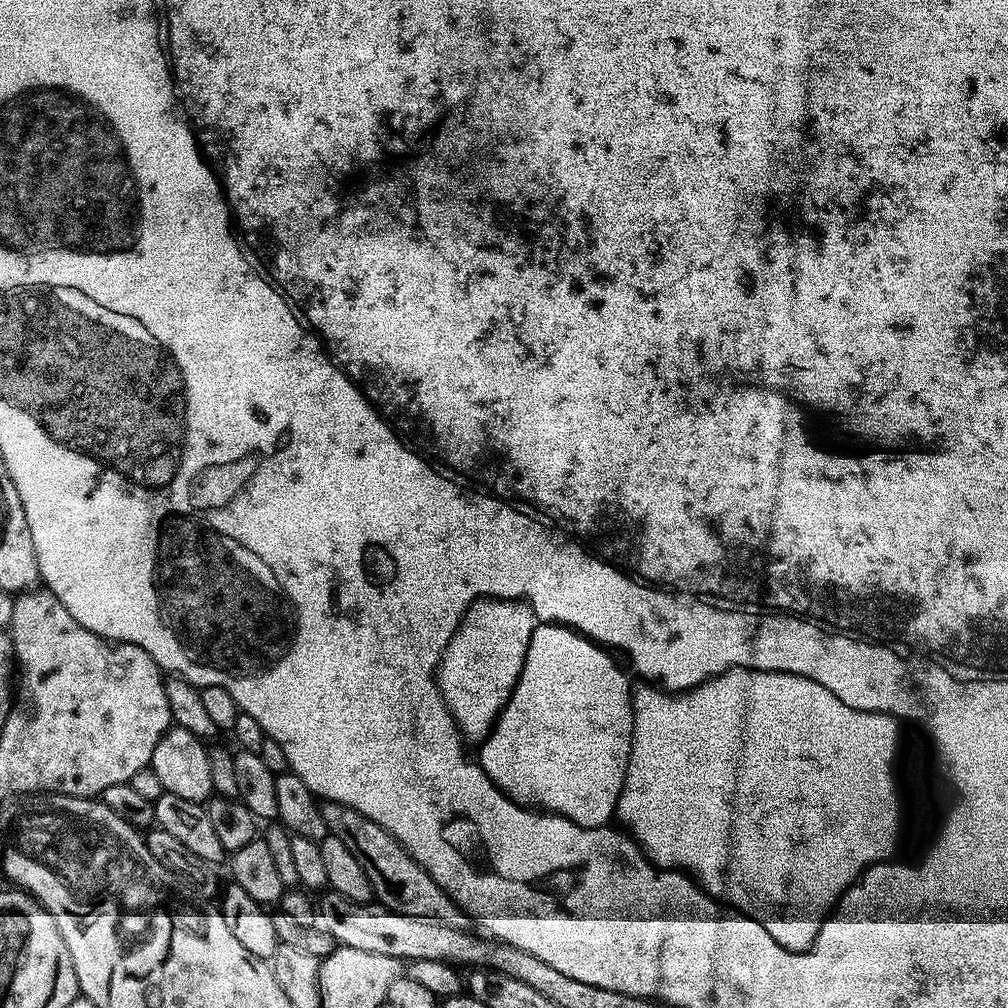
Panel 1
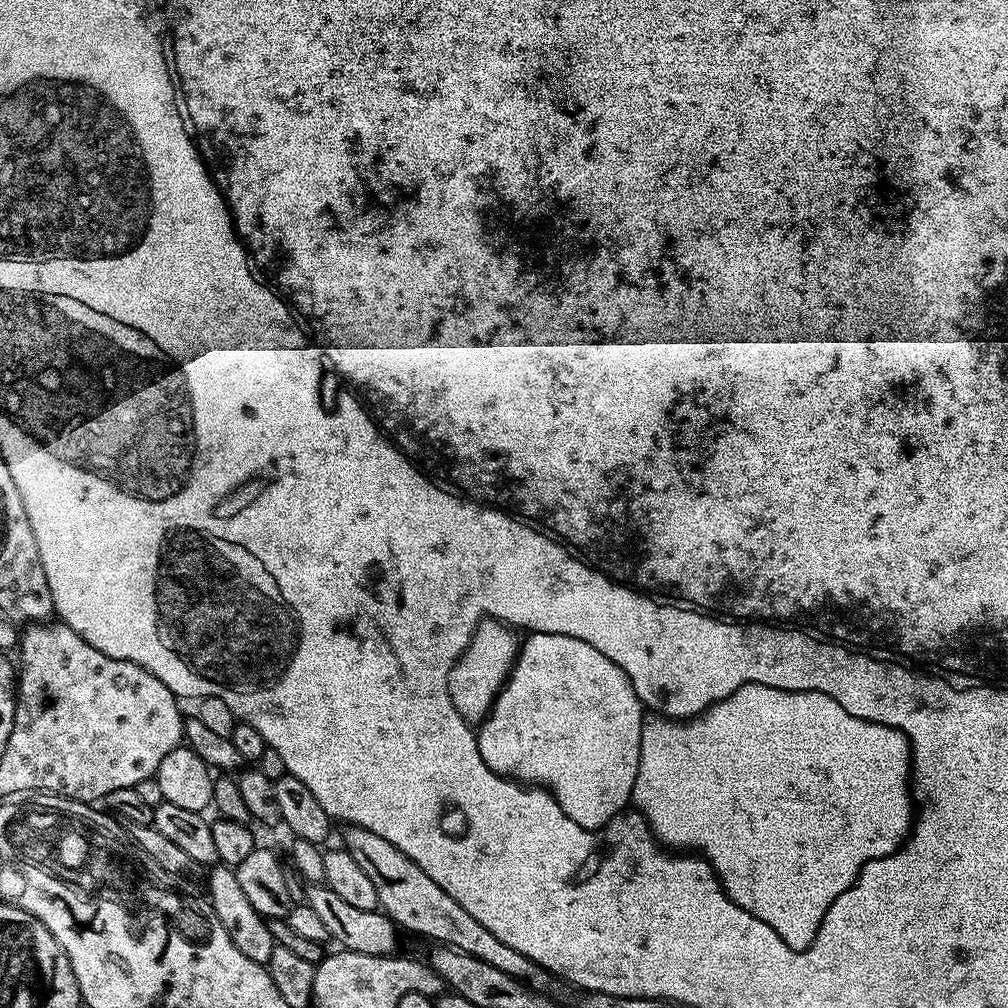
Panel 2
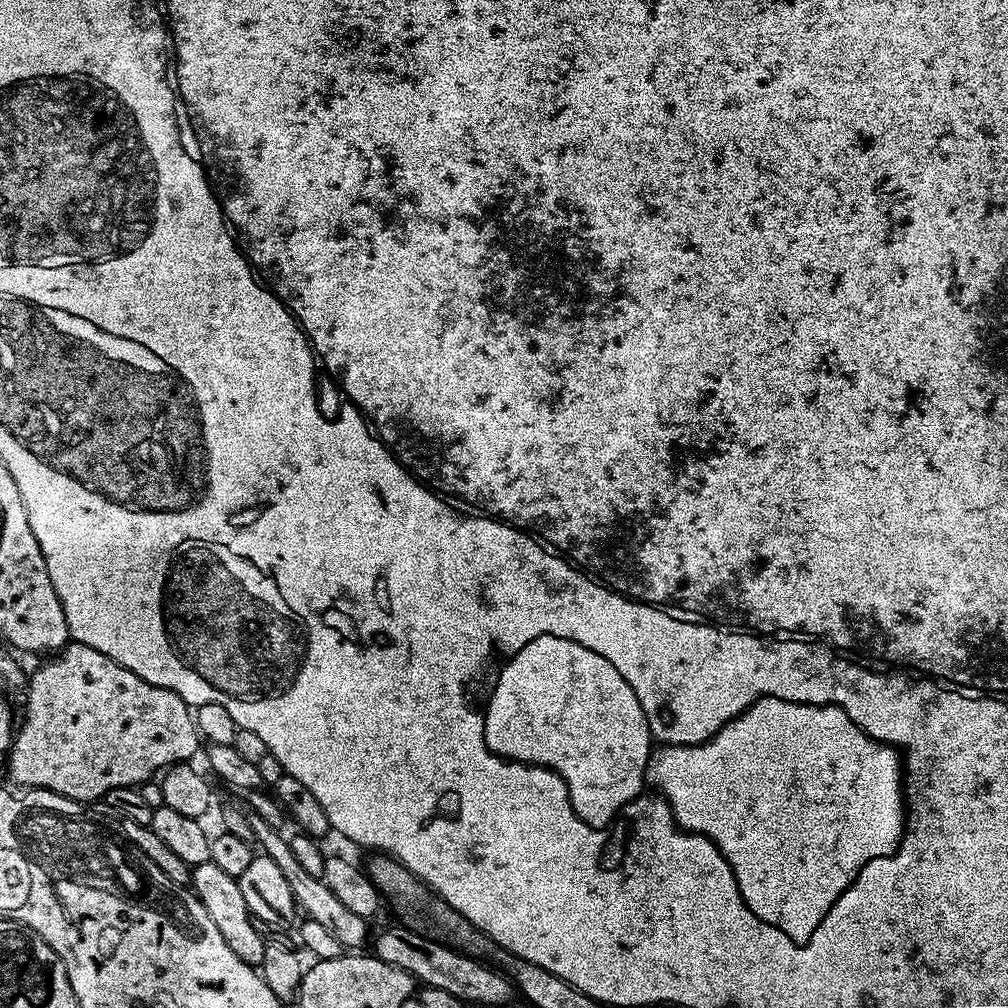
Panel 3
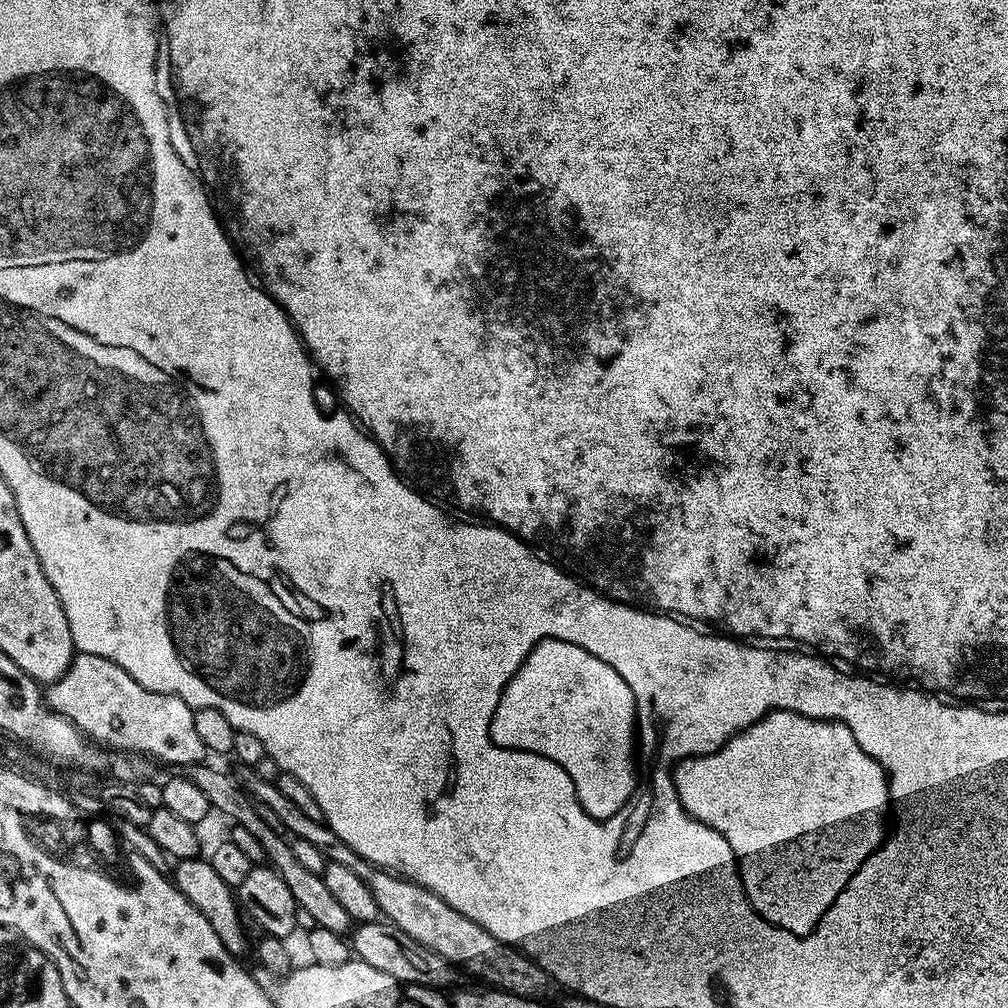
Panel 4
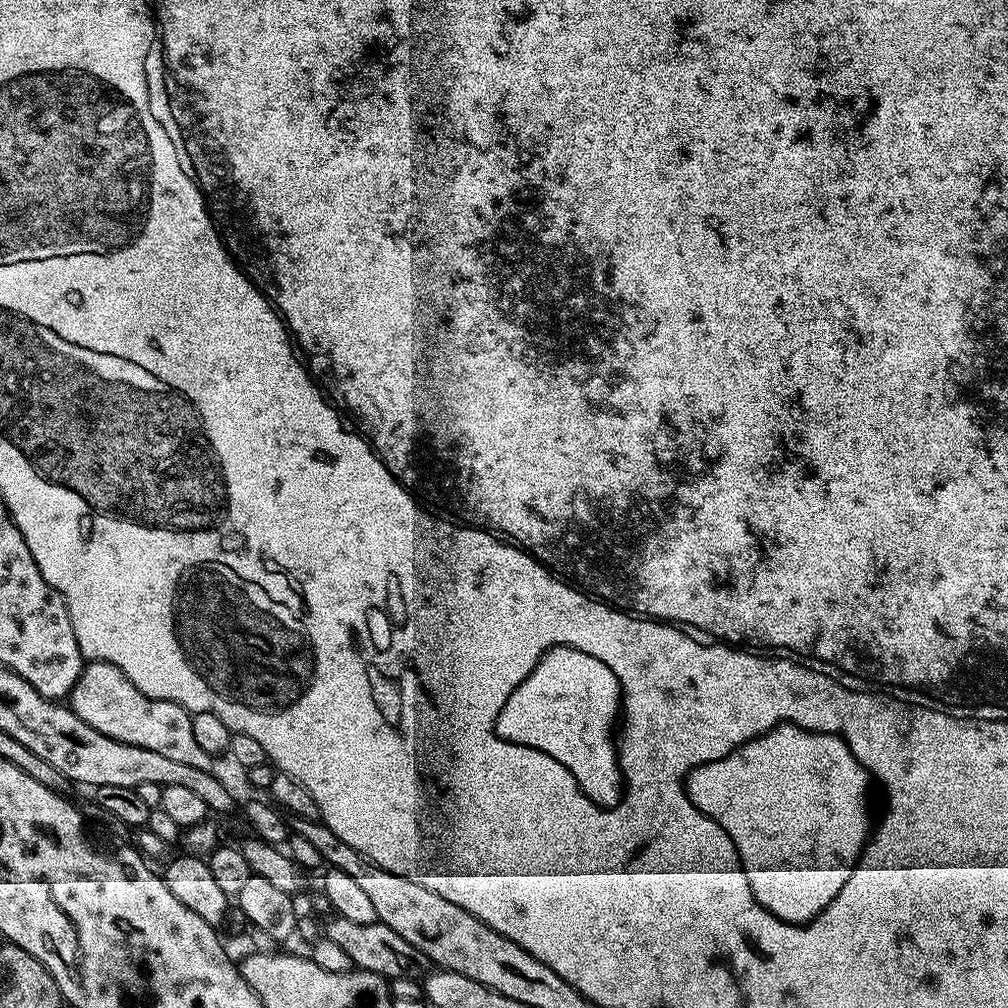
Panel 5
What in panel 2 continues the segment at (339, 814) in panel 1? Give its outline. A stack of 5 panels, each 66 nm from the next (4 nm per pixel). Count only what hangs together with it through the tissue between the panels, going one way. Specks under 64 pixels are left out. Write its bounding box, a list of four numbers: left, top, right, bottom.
[343,824,554,994]

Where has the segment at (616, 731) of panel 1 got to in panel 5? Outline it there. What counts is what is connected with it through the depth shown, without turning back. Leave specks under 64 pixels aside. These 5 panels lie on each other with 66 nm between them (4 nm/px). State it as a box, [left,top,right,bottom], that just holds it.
[496,648,622,808]

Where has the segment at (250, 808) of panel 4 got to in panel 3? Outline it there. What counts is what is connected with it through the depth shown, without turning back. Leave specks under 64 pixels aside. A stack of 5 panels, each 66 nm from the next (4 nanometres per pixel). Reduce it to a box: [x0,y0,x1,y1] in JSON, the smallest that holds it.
[247,810,370,949]

